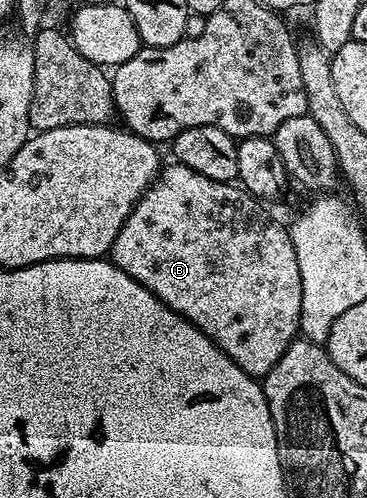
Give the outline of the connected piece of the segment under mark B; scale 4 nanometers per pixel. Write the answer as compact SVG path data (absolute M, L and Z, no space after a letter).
M173 162L171 166L165 166L161 170L156 177L156 182L137 201L130 217L126 217L112 246L111 262L115 263L118 269L122 269L122 273L130 273L130 277L134 277L134 281L138 281L146 289L150 289L150 293L157 295L170 309L174 309L179 315L189 319L198 329L202 329L202 333L206 333L206 337L210 337L210 341L214 341L214 345L218 345L218 349L222 349L222 353L229 355L247 375L257 377L268 375L270 369L274 369L274 365L278 365L282 353L291 345L293 339L297 338L300 329L302 273L298 273L298 257L294 253L289 228L285 224L283 227L282 224L275 223L260 208L263 206L258 202L256 196L235 182L210 181L210 177L202 177L202 173L194 173L194 169L186 169L186 165L181 163Z

